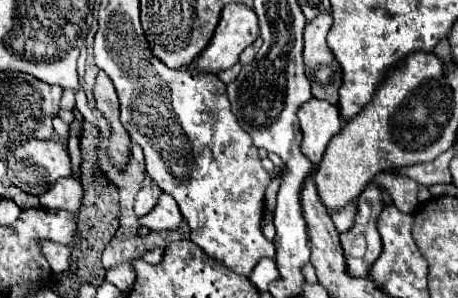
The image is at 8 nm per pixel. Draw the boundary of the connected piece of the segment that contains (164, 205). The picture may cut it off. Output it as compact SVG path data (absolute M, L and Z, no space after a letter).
M162 194L158 198L158 204L154 206L152 212L148 212L144 218L138 220L140 226L152 230L152 232L164 232L164 230L176 230L178 224L182 222L182 214L172 200L172 196Z

